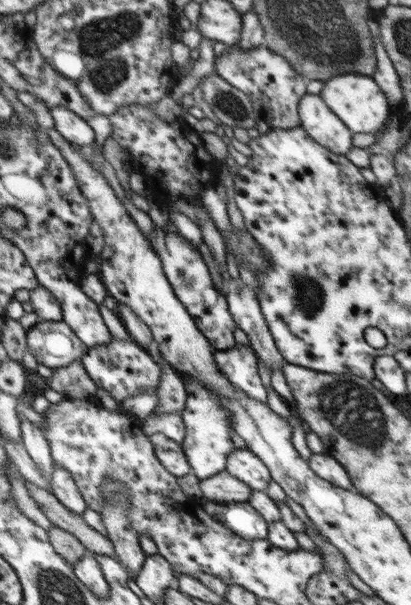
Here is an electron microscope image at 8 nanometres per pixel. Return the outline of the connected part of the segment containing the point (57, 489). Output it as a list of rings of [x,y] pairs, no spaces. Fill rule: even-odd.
[[[54,462],[53,476],[51,476],[52,493],[61,504],[82,516],[83,511],[87,508],[86,502],[75,485],[75,480],[67,471],[64,466]]]

